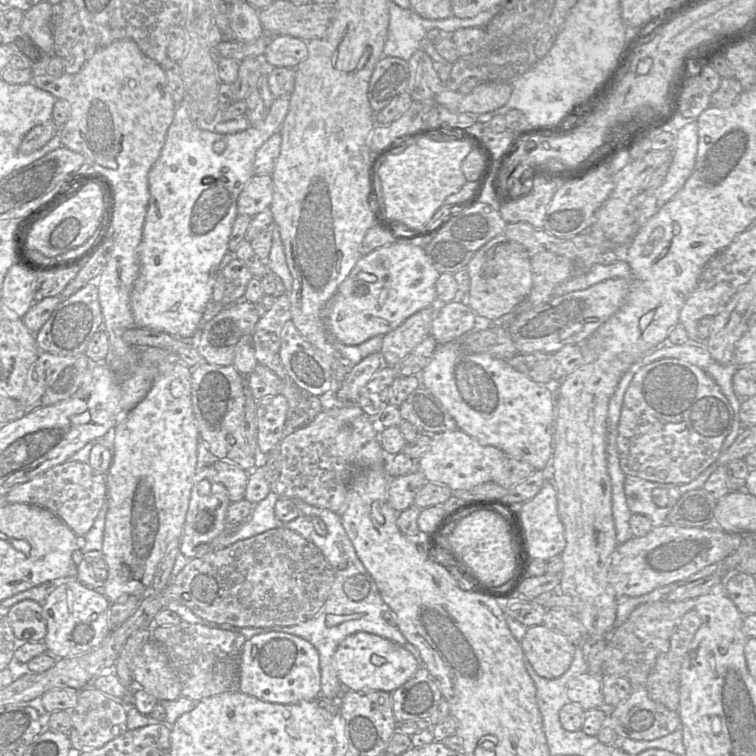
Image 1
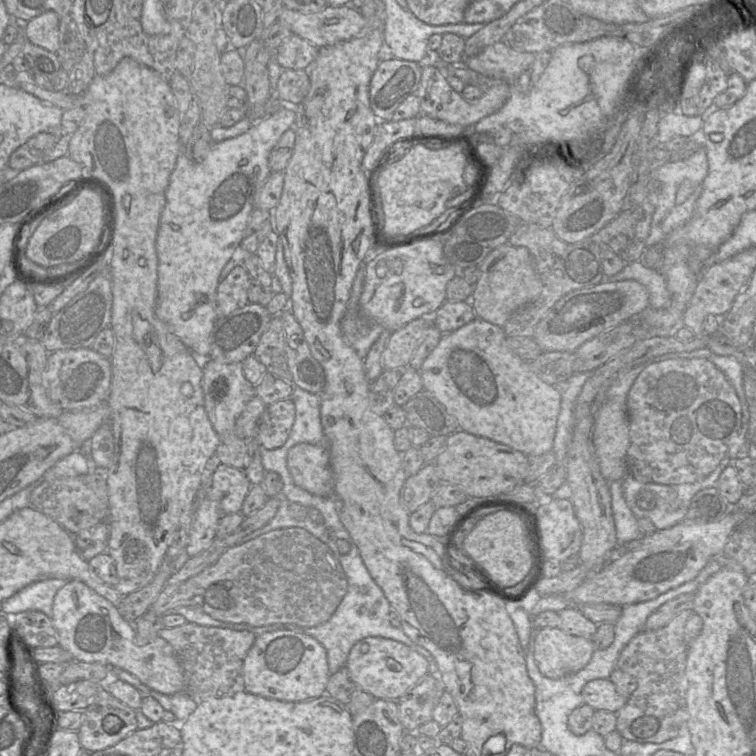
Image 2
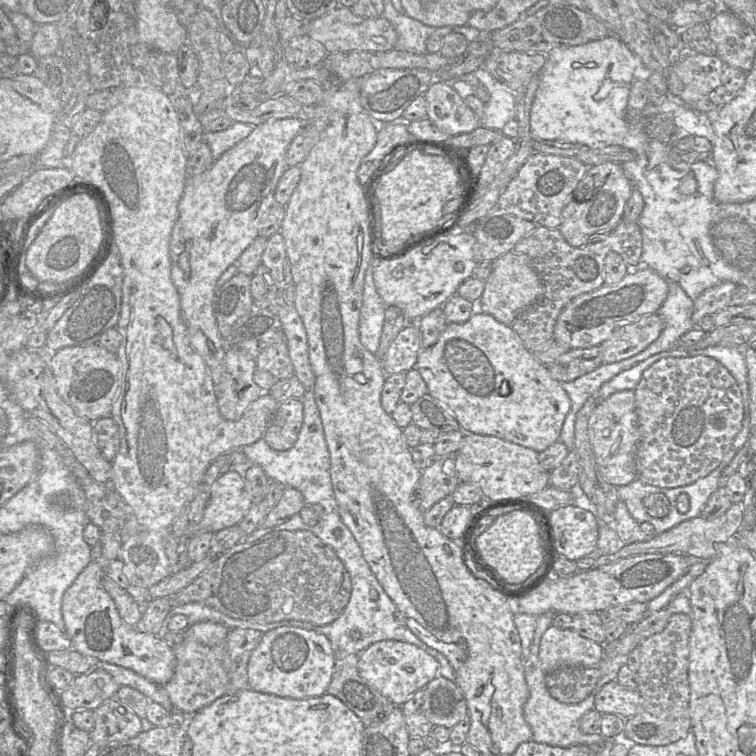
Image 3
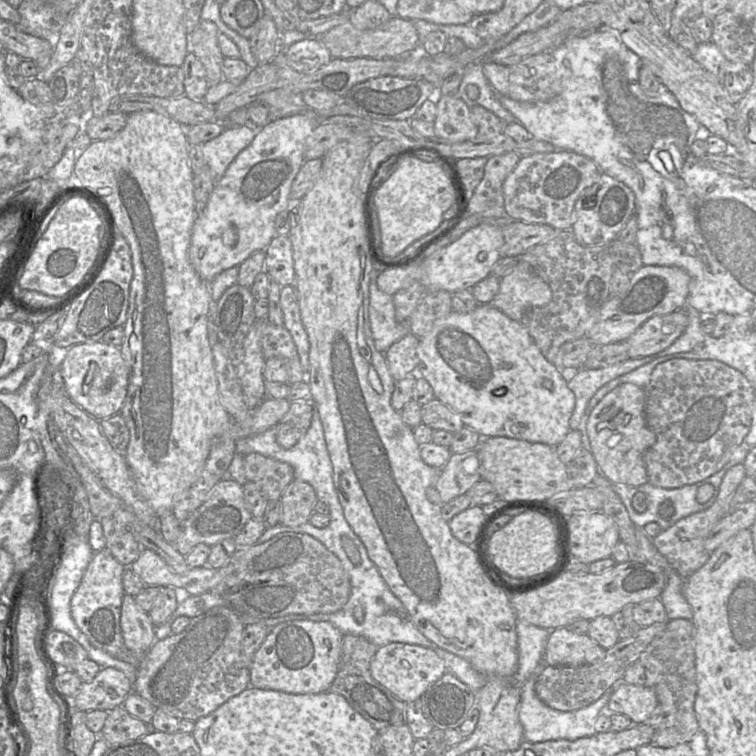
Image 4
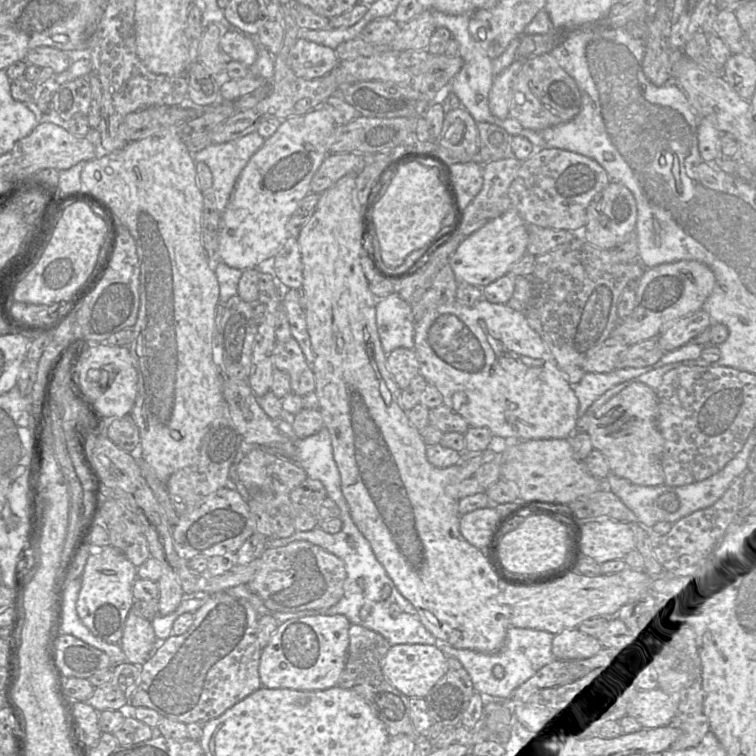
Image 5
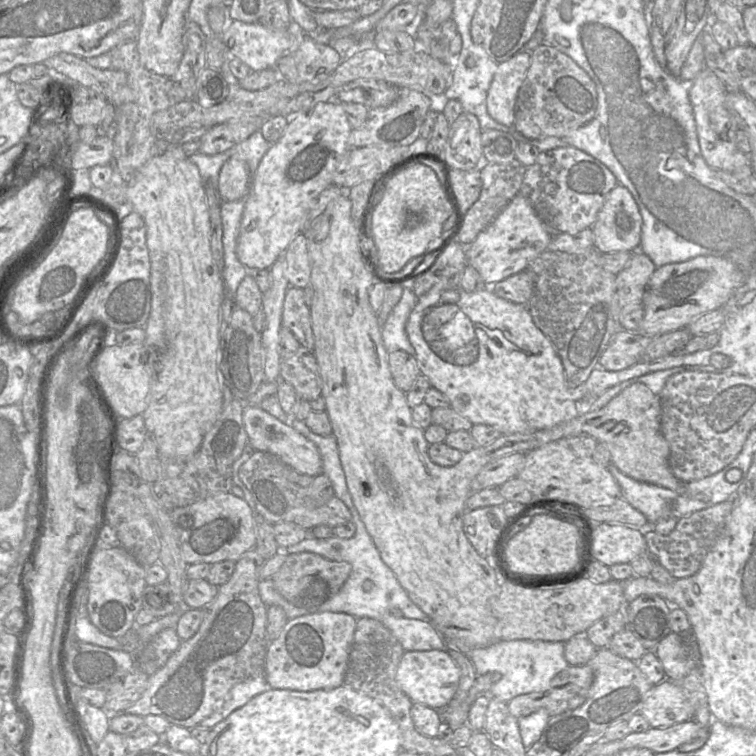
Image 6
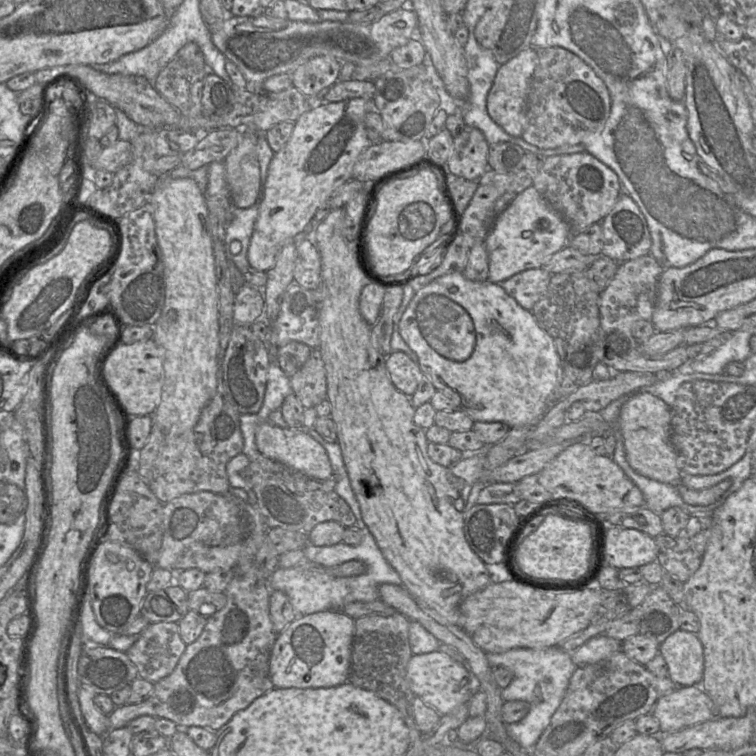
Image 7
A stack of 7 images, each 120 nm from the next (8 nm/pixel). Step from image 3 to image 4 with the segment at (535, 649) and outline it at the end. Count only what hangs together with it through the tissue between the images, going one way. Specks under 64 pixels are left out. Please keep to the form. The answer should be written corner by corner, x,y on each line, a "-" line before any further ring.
539,670
533,673
520,688
520,702
518,704
518,717
523,727
523,740
530,743
539,743
552,740
574,741
579,738
595,734
595,721
597,717
606,712
606,707
611,694
619,683
613,684
603,695
589,706
569,712
562,712
545,705
535,693
535,683
539,676

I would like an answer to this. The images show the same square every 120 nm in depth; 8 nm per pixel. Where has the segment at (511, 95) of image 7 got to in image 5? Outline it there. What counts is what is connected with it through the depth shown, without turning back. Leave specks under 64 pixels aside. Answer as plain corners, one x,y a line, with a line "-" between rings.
515,60
506,69
494,76
488,95
488,107
490,113
499,119
509,117
508,104
511,85
522,65
523,61

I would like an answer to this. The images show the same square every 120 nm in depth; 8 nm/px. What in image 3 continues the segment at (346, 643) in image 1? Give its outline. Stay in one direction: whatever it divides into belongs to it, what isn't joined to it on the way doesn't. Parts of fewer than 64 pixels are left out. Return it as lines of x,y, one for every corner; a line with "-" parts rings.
382,640
371,644
359,654
358,670
362,678
395,706
402,706
415,692
423,689
439,675
438,661
408,642

